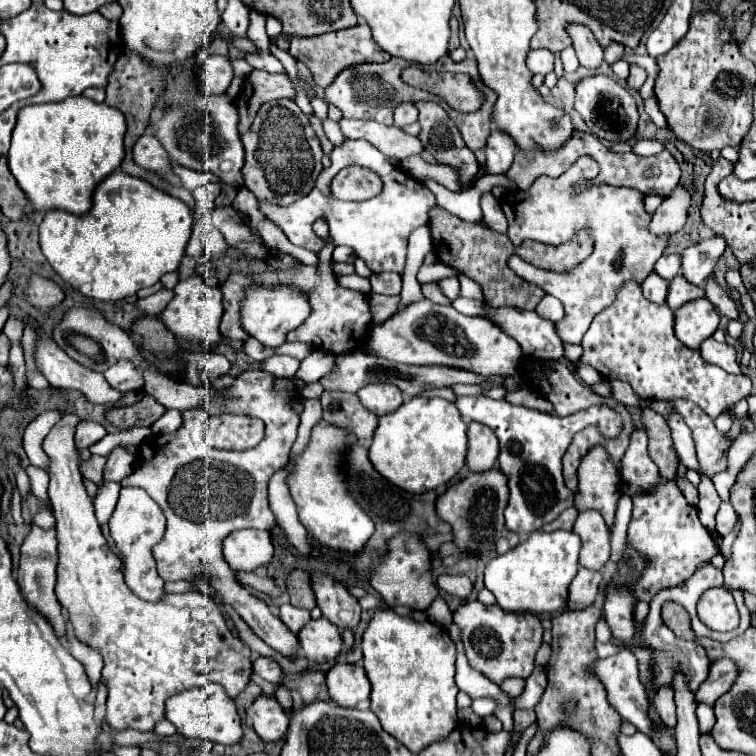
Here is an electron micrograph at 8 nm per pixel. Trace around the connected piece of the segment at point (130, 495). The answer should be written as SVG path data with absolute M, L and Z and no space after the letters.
M123 487L117 507L109 519L109 529L111 537L121 553L123 559L123 575L127 587L141 599L149 603L157 603L161 597L167 595L165 591L165 581L157 575L155 569L155 557L153 557L153 547L163 539L165 535L165 515L159 509L159 505L147 495L147 491L139 487Z

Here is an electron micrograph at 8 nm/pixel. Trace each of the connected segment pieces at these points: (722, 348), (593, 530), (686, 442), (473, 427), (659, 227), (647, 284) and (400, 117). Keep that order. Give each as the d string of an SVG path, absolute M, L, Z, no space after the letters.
M705 339L701 343L701 355L705 361L723 367L727 373L741 375L741 365L737 361L737 351L729 343L717 343L715 339Z
M599 511L579 513L573 529L581 537L578 563L590 570L601 571L609 561L609 529L605 527L603 515Z
M671 411L669 417L669 427L671 427L671 437L673 437L673 445L675 451L679 455L679 459L683 463L689 463L691 469L697 469L697 457L695 457L695 445L693 445L693 437L689 427L685 425L683 417L677 411Z
M471 423L467 437L469 437L469 447L467 447L465 463L469 471L483 473L483 471L493 469L499 455L499 443L493 431L489 431L489 427L485 425Z
M677 185L675 191L659 205L653 215L649 229L653 233L677 233L687 221L687 209L691 205L691 195L683 185Z
M651 273L651 275L641 283L641 287L643 287L645 299L649 299L651 303L665 303L669 283L667 283L665 279L661 279L657 273Z
M401 103L401 105L395 107L393 112L393 125L399 127L399 129L403 129L405 125L417 122L417 109L411 103Z

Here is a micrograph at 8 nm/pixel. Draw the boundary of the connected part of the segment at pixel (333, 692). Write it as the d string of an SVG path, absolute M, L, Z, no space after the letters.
M335 663L327 671L327 687L331 699L341 707L355 707L357 703L369 699L371 693L365 669L351 663Z

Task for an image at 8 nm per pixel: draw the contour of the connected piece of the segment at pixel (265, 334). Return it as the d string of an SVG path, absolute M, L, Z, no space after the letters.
M255 287L247 293L243 301L243 327L249 331L251 337L255 337L263 347L277 349L287 341L287 333L303 323L309 315L309 303L307 297L293 287Z

